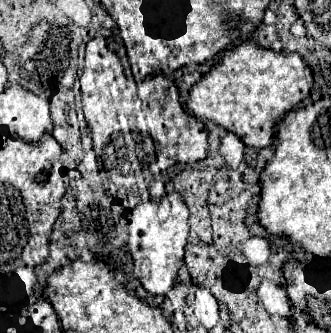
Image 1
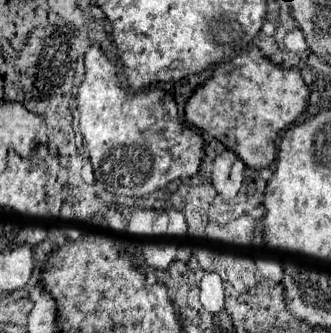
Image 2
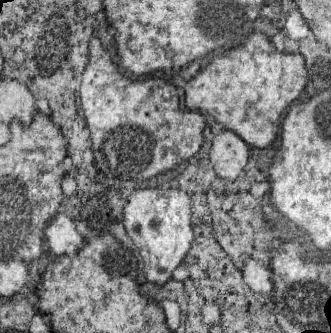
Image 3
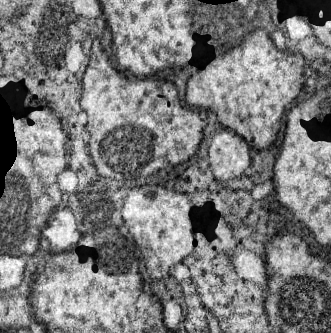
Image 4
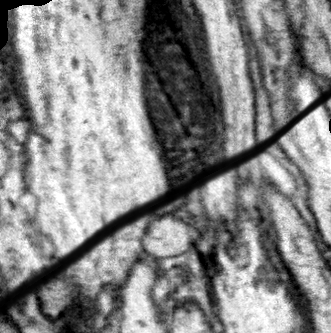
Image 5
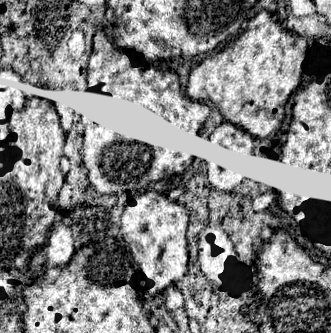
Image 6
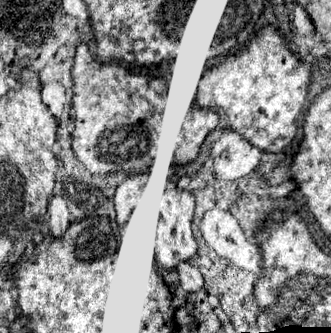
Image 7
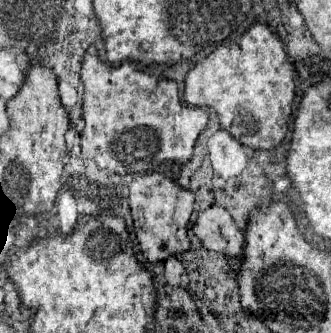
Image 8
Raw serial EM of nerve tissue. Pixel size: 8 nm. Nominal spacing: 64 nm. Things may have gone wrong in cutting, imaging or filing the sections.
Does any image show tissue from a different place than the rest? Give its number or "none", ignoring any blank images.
5

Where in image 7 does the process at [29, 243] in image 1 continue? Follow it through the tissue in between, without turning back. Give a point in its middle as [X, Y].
[21, 168]

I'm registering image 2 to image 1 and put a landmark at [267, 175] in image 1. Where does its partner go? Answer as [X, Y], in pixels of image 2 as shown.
[265, 198]

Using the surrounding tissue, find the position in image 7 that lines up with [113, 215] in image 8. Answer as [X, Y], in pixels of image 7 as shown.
[99, 212]

